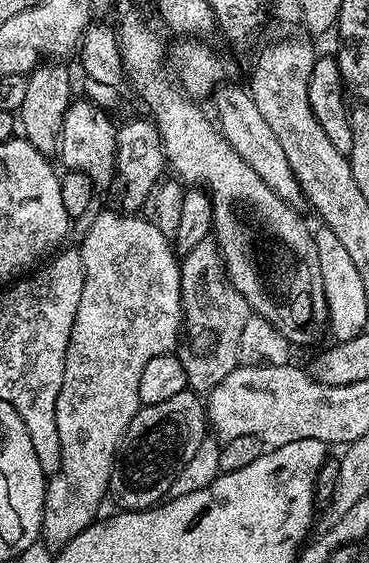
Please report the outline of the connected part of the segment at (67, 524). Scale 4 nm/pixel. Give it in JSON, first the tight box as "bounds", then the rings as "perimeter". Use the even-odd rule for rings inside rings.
{"bounds":[42,212,183,546],"perimeter":[[[103,212],[94,217],[92,226],[83,242],[78,245],[77,251],[83,263],[83,285],[81,286],[81,302],[77,306],[77,318],[73,322],[73,330],[69,338],[69,344],[65,350],[65,366],[61,378],[61,390],[57,394],[55,406],[55,418],[57,420],[57,438],[61,448],[61,459],[57,471],[48,479],[47,493],[43,503],[43,530],[42,539],[51,546],[62,546],[68,544],[81,530],[85,530],[90,524],[94,524],[100,515],[99,507],[103,504],[103,496],[108,495],[111,483],[111,468],[115,465],[115,457],[119,451],[119,441],[122,440],[127,429],[124,421],[132,420],[139,413],[141,407],[137,386],[141,386],[141,370],[145,370],[149,358],[157,358],[157,354],[166,352],[174,353],[181,339],[183,327],[183,303],[181,302],[181,278],[179,277],[180,257],[177,255],[172,241],[157,227],[154,219],[142,220],[139,214],[125,214],[129,216],[118,216],[115,212]]]}

